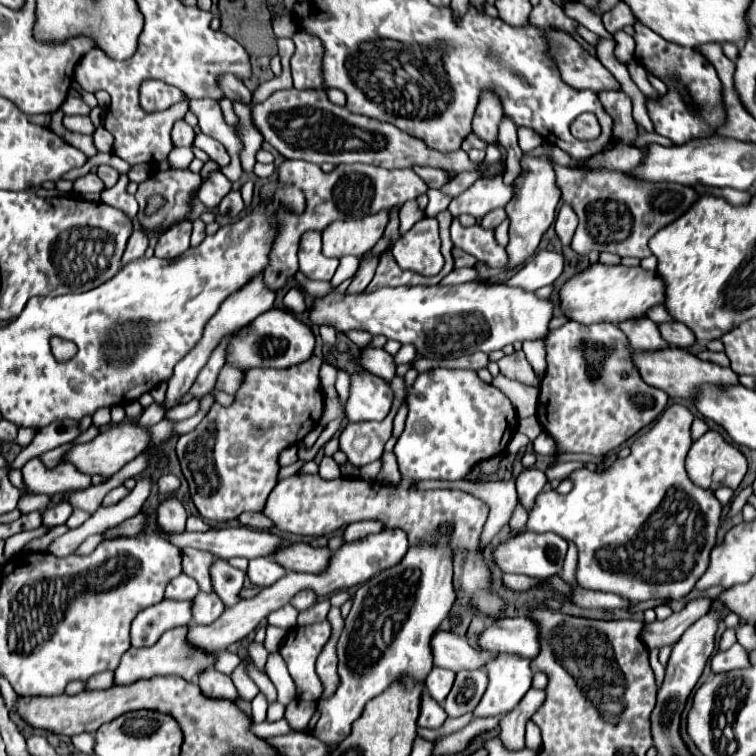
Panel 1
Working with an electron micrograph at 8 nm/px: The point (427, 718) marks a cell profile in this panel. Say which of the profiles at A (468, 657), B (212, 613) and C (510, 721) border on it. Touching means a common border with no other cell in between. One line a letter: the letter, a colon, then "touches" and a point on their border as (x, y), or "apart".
A: apart
B: apart
C: apart

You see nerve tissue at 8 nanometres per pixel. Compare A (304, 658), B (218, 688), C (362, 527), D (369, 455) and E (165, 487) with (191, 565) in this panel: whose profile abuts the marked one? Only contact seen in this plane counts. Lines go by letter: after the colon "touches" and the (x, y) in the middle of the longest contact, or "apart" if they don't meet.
A: apart
B: apart
C: apart
D: apart
E: apart

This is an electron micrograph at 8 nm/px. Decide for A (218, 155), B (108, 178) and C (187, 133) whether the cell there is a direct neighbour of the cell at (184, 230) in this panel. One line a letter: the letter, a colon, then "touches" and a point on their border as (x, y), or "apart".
A: apart
B: apart
C: apart

